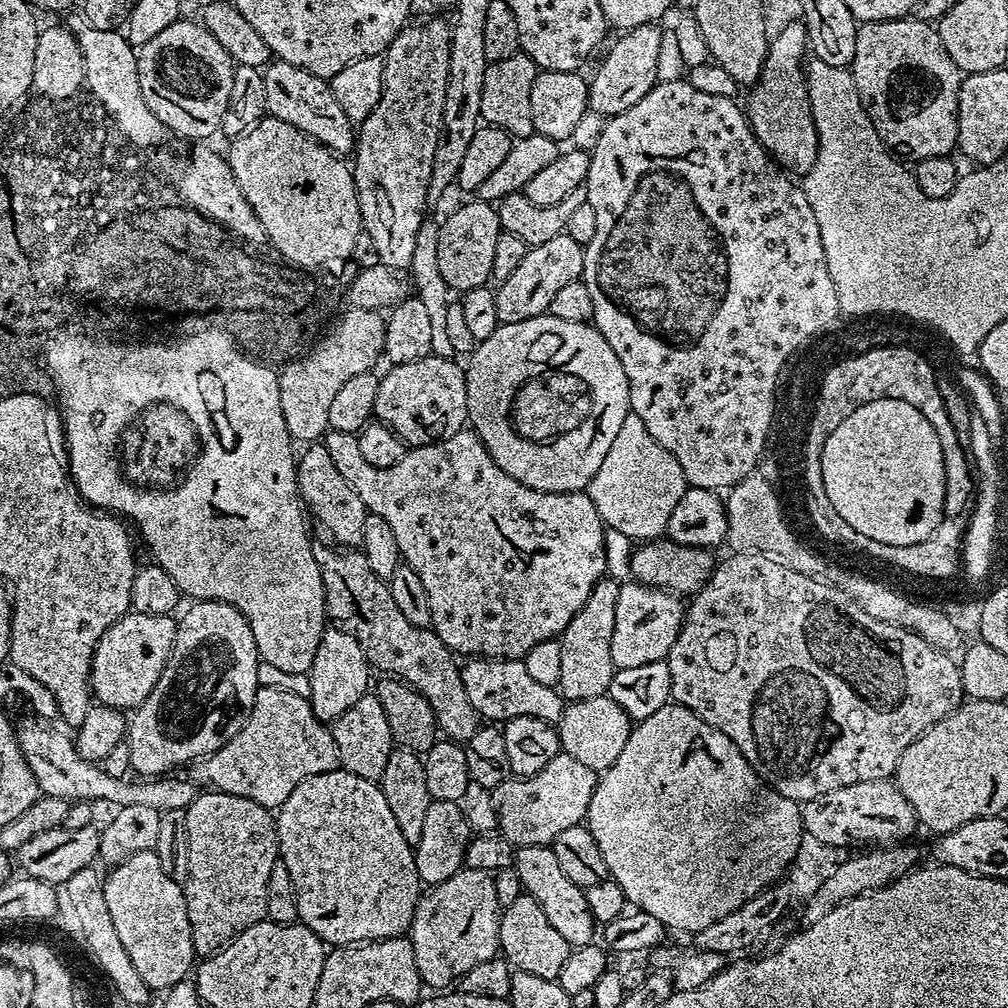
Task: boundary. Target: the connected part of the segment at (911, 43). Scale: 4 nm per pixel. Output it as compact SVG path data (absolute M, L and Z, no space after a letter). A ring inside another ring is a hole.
M901 18L861 23L856 30L850 71L858 90L858 98L870 122L874 122L874 130L878 130L878 138L882 138L885 146L897 157L915 162L922 158L953 155L958 138L956 111L962 73L954 58L946 54L939 31L929 21Z

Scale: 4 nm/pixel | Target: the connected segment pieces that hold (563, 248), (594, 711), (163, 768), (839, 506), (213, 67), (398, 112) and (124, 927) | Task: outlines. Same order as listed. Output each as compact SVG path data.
M567 234L550 238L550 242L533 244L526 258L514 269L510 278L499 281L495 289L498 318L501 324L522 322L526 318L545 315L550 301L569 282L581 279L584 274L584 245L574 242Z
M607 694L598 698L586 698L574 700L564 705L564 713L558 721L560 733L560 746L563 752L570 754L577 762L590 766L590 770L596 773L605 772L622 754L626 742L630 738L634 727L634 721L614 702Z
M200 598L196 602L197 604L193 608L186 609L187 607L185 607L183 609L183 612L185 611L184 617L179 617L176 625L176 641L172 647L170 658L162 670L162 678L158 678L154 690L150 690L150 694L131 713L128 721L126 743L130 746L131 771L144 778L155 778L171 773L173 770L176 770L172 768L180 768L183 764L188 766L193 762L199 762L205 756L210 755L210 753L216 752L222 746L226 746L226 742L230 742L230 738L234 738L234 734L238 734L238 730L242 730L242 726L248 721L248 715L254 706L256 692L262 686L260 683L260 666L262 663L260 651L254 640L254 630L250 630L250 622L248 619L234 605L227 604L215 598Z
M878 398L874 402L866 402L866 406L858 406L846 422L842 422L826 438L826 446L822 450L822 482L826 486L830 503L838 510L843 521L848 522L858 534L866 535L877 542L888 543L890 546L914 546L930 539L932 532L939 526L944 514L944 463L942 462L942 446L938 446L938 434L934 434L934 426L910 402L902 402L898 398Z
M187 18L175 20L162 34L150 38L138 49L136 58L138 62L138 82L142 86L142 98L146 98L146 106L154 110L158 122L168 127L169 133L185 136L192 142L204 142L207 136L217 135L220 132L222 118L228 112L232 103L236 78L234 75L234 62L226 50L218 43L218 38L210 34L203 23Z
M428 18L423 22L409 23L394 38L394 42L390 42L390 46L382 53L384 69L382 70L382 98L378 98L378 106L374 106L374 110L370 110L370 118L366 118L359 125L358 135L354 140L354 157L356 161L351 161L352 181L356 187L358 194L358 202L360 203L360 223L362 232L365 237L372 239L372 248L376 251L375 259L384 267L391 270L411 269L412 255L414 254L414 238L418 238L418 230L420 223L426 219L424 207L430 203L428 187L430 186L430 178L432 177L432 167L434 166L434 146L438 146L438 134L442 126L442 106L446 102L446 78L448 77L448 63L450 62L450 34L451 27L447 23L443 24L443 19Z
M154 850L127 856L109 872L112 873L104 880L102 894L114 921L114 930L118 930L130 962L134 962L134 970L138 970L149 990L172 988L193 971L197 959L182 885L162 870L162 862L158 862Z

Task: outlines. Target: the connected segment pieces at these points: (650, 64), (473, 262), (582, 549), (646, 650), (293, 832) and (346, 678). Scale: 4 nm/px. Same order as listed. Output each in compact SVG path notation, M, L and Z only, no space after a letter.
M659 23L634 26L621 31L617 35L620 37L612 45L611 43L607 45L608 53L605 54L600 69L588 80L588 107L593 113L597 112L600 118L622 114L622 110L630 110L634 102L642 102L642 98L646 98L648 91L658 83L658 77L661 75L660 51L664 48L664 32L660 27Z
M479 198L465 200L468 201L461 208L443 217L438 234L438 274L442 274L446 286L456 294L483 288L492 280L494 249L502 230L495 203Z
M329 430L324 433L322 443L326 446L338 474L346 478L350 490L354 490L354 494L362 498L365 508L371 515L384 519L390 526L398 542L401 561L409 564L414 574L422 578L422 586L426 586L426 598L430 598L430 618L432 619L430 627L438 634L438 638L442 638L442 642L446 642L446 646L453 654L459 654L461 657L464 655L464 658L519 660L530 650L534 650L538 642L557 639L560 633L566 630L566 626L570 626L570 618L574 618L574 614L582 610L586 598L590 598L590 590L594 590L594 586L605 579L607 573L606 546L604 545L606 525L604 519L598 514L598 510L594 510L594 502L589 498L587 491L539 492L510 478L510 474L506 474L506 470L499 468L494 458L490 458L484 443L471 430L459 432L450 438L421 448L409 447L403 458L394 462L394 466L385 468L370 466L370 462L362 458L362 450L358 446L358 435L355 432Z
M639 582L621 583L618 594L618 611L614 614L614 638L610 638L610 658L614 666L629 668L630 666L646 666L646 662L658 662L667 657L669 650L680 633L680 627L684 624L686 604L677 593L670 592L666 588L658 588L651 584Z
M343 770L327 772L326 774L314 774L298 786L286 798L284 805L278 809L274 816L276 822L276 841L280 843L279 859L290 870L290 882L294 882L296 901L298 902L299 923L305 924L318 938L328 946L339 946L342 944L361 944L364 940L385 940L395 936L403 936L411 929L414 912L422 895L422 883L418 870L415 866L415 851L413 845L408 845L404 837L402 822L394 818L389 804L386 803L386 794L382 794L379 783L375 780L358 778L358 774L350 774Z
M325 627L314 654L312 669L306 673L306 692L316 717L325 722L334 722L354 702L358 702L358 698L369 691L368 672L370 665L366 654L362 654L362 646L358 646L358 638L343 627Z

